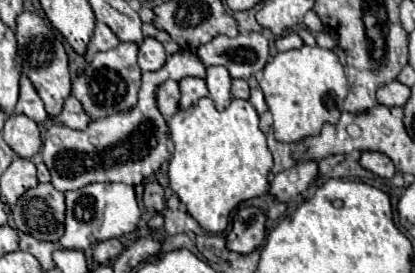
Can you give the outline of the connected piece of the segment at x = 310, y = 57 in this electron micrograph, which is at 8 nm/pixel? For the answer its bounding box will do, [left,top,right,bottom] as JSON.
[260,45,348,143]

